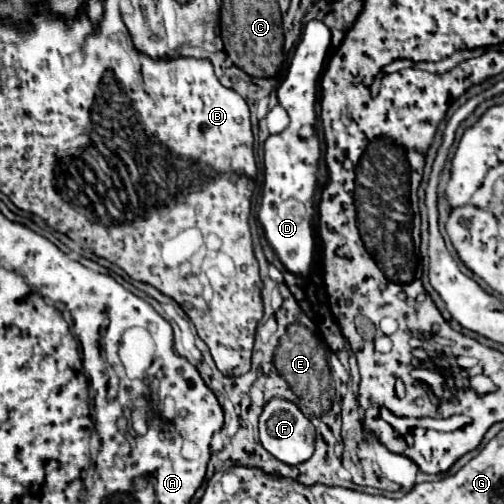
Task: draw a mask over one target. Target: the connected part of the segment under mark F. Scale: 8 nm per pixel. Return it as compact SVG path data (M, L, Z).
M271 399L261 417L259 417L259 437L261 445L281 463L299 465L313 455L315 445L315 427L313 423L299 411L299 407L287 399Z

